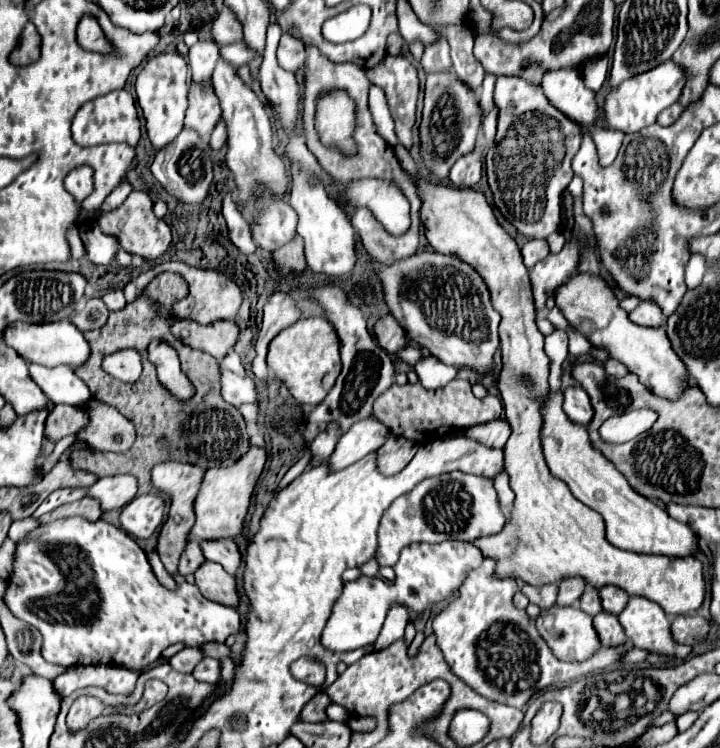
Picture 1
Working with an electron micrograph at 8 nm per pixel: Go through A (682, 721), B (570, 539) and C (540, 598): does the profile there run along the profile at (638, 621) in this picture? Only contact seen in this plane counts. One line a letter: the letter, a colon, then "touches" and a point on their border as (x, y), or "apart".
A: apart
B: touches (655, 603)
C: apart

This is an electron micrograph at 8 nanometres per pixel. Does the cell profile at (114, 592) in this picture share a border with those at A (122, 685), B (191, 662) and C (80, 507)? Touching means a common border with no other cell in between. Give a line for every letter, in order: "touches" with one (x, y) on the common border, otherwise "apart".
A: touches (92, 664)
B: touches (194, 645)
C: touches (70, 517)

